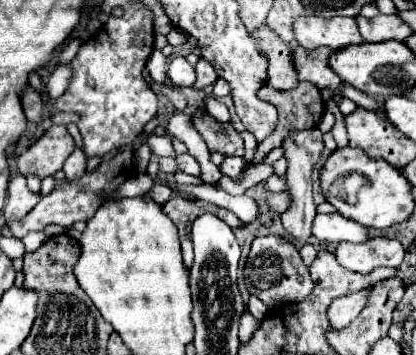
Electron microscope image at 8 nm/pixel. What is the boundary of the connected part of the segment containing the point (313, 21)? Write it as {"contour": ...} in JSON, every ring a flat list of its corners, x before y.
{"contour":[[306,16,298,18,294,24,296,40,306,50,320,46,330,46,332,50,342,50,352,44,364,44,364,38,358,32,356,18,320,18]]}

